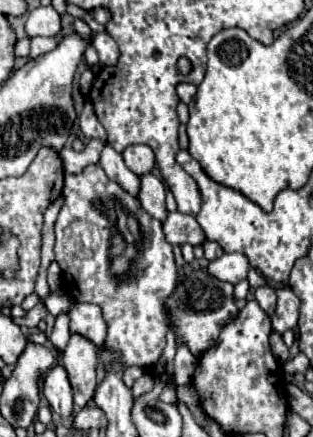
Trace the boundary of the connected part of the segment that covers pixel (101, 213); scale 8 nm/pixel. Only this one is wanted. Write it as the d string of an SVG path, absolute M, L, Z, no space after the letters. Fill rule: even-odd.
M89 165L79 175L67 175L63 197L65 203L55 223L57 241L53 247L55 261L61 267L63 291L79 303L95 303L103 309L103 317L109 325L105 345L121 351L125 367L139 365L151 371L151 365L157 365L165 349L167 319L163 303L177 285L177 265L173 261L171 245L163 235L161 221L147 215L139 205L139 199L111 181L99 165ZM115 267L127 267L127 273L113 275Z

